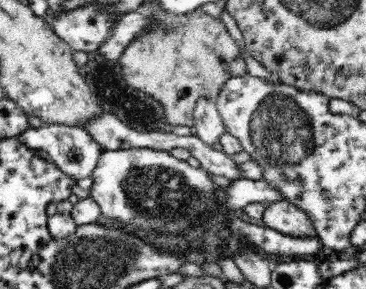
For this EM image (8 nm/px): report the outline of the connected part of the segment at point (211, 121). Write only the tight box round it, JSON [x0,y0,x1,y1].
[194,98,226,146]

